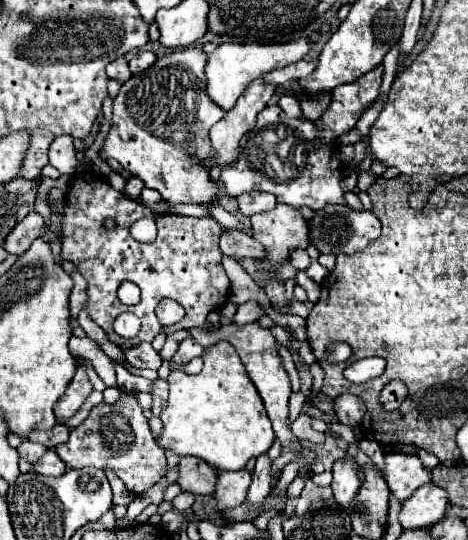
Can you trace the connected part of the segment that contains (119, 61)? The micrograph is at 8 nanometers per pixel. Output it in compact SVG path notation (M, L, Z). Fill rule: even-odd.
M117 57L115 61L111 61L107 65L107 75L111 79L119 79L119 81L127 81L131 77L129 73L129 65L127 65L127 59L125 57Z

